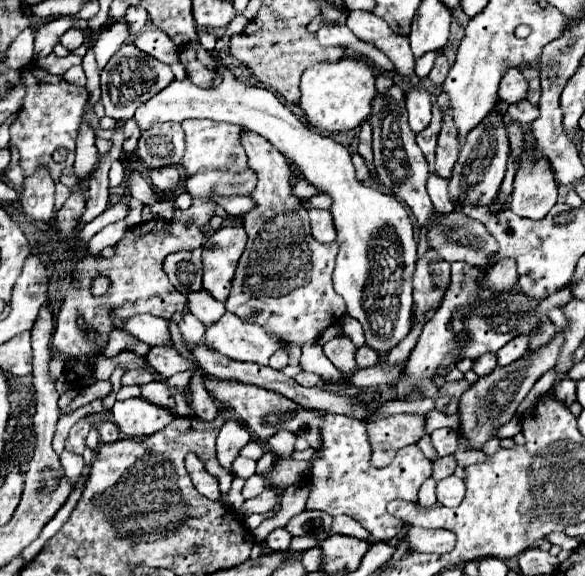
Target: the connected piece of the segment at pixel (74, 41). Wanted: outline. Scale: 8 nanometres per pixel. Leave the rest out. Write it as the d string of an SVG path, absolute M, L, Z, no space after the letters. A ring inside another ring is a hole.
M71 27L69 31L65 31L65 33L61 35L61 45L67 47L69 51L77 49L83 41L85 41L85 35L83 35L83 31L81 31L79 27Z

